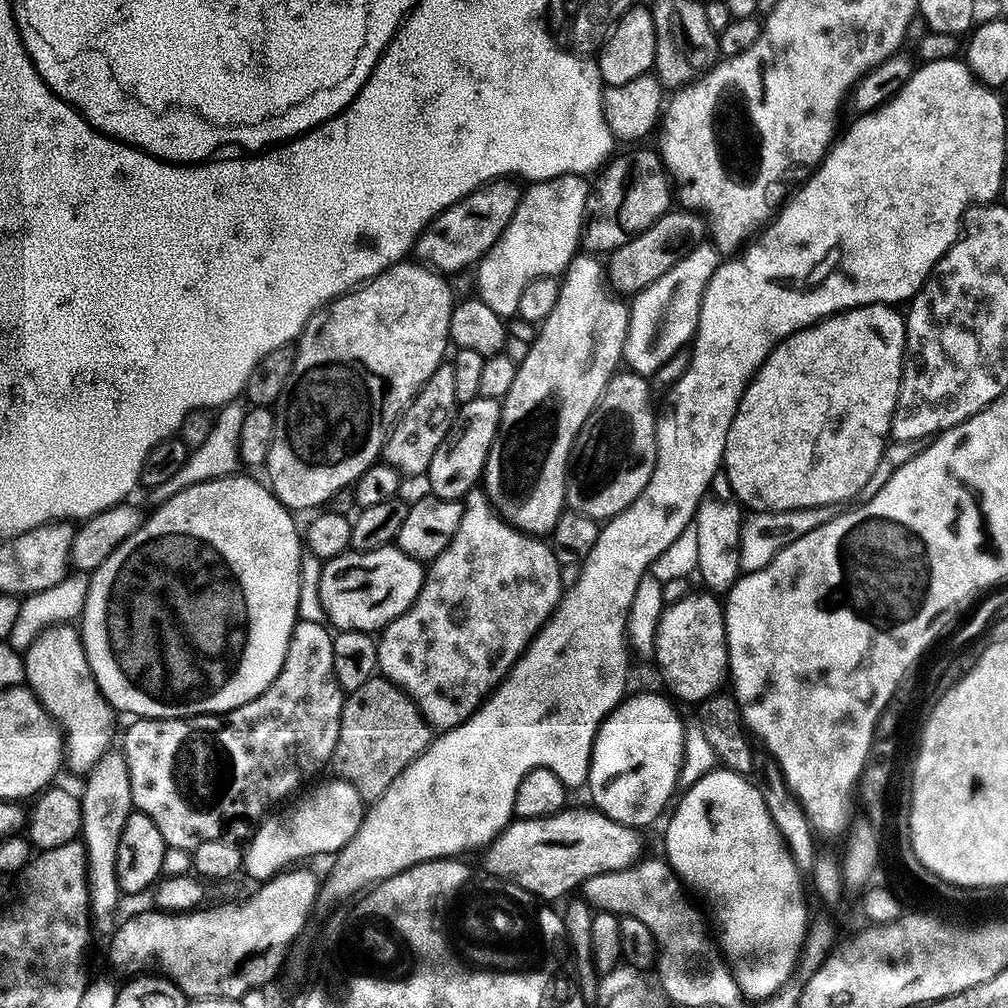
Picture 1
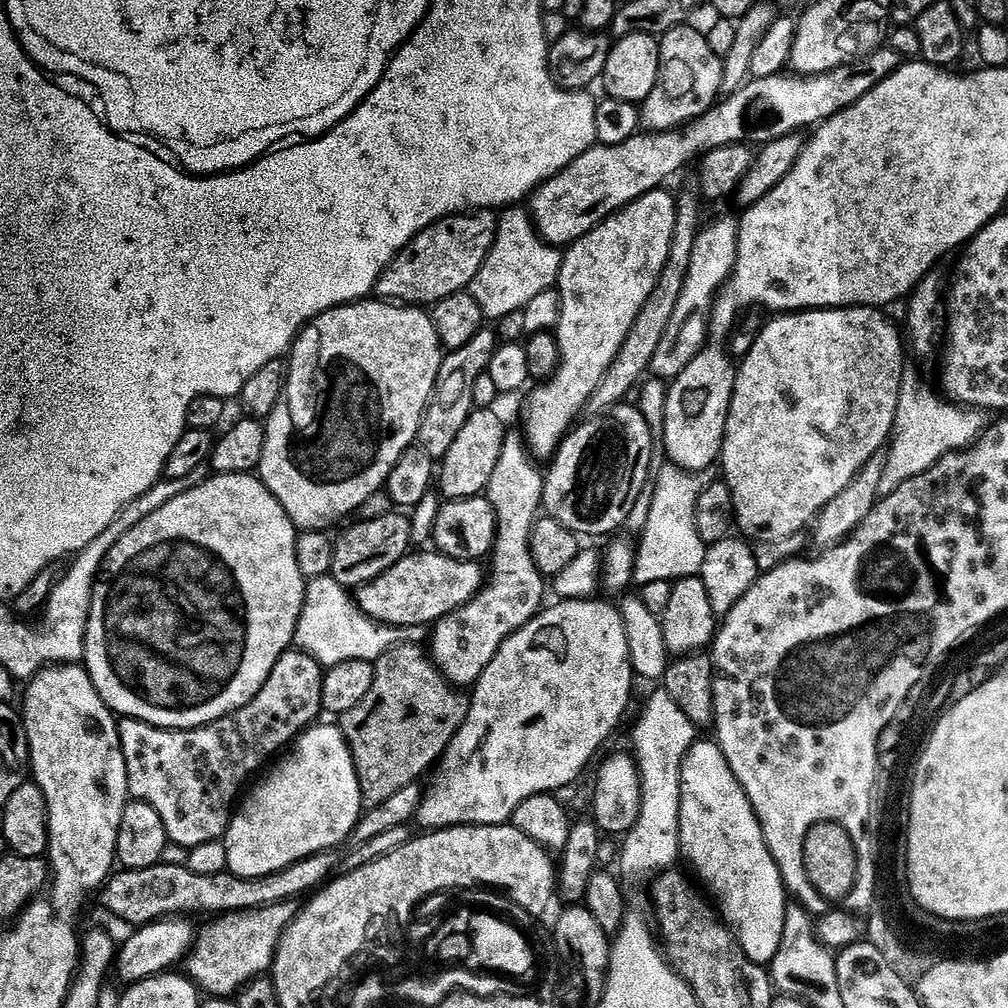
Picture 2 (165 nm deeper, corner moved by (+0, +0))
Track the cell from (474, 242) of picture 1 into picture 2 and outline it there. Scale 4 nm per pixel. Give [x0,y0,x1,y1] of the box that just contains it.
[375,209,498,306]

